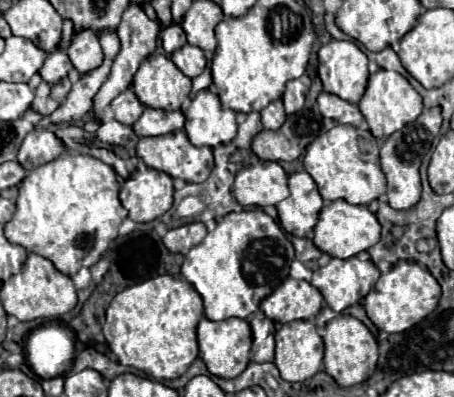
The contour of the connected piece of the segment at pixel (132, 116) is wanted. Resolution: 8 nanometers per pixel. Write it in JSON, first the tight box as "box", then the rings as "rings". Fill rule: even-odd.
{"box":[110,88,144,126],"rings":[[[128,88],[126,92],[122,92],[120,96],[116,96],[110,104],[112,112],[114,112],[114,118],[126,126],[132,126],[144,112],[144,106],[142,102],[136,98],[136,94]]]}

